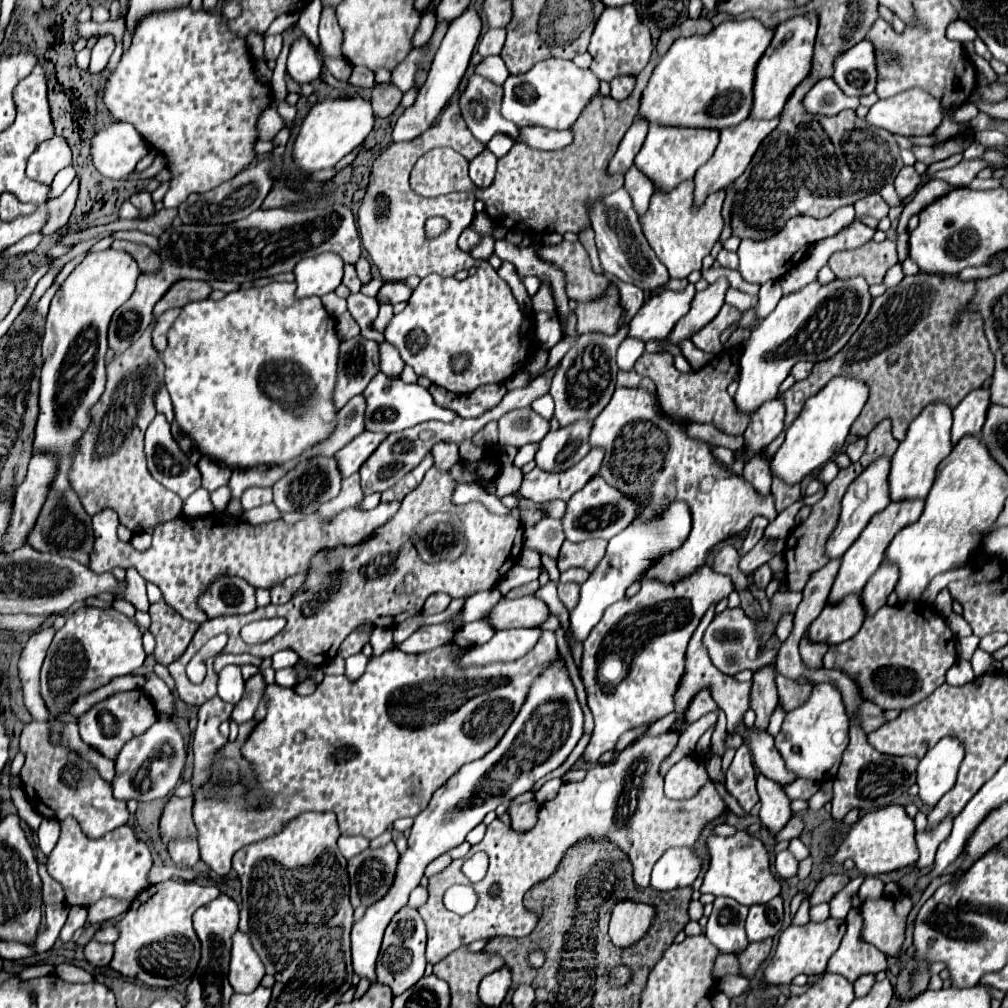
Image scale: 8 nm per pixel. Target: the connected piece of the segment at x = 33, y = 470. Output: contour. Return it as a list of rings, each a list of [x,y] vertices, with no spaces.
[[[32,456],[28,474],[14,496],[12,514],[2,540],[4,554],[10,554],[26,544],[26,538],[34,530],[40,508],[46,500],[52,476],[56,476],[56,460],[52,460],[52,456]]]

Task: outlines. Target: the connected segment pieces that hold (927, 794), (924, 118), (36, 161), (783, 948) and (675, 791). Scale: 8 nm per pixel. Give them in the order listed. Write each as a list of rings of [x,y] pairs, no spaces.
[[[942,738],[920,760],[916,770],[916,784],[920,788],[918,798],[924,804],[936,806],[938,800],[954,786],[962,758],[962,744],[956,738]]]
[[[912,88],[878,100],[870,108],[866,122],[902,136],[928,136],[940,124],[940,100],[920,88]]]
[[[52,136],[42,142],[28,160],[26,176],[44,184],[52,184],[56,172],[72,162],[72,148],[64,136]]]
[[[828,918],[824,922],[808,922],[804,926],[788,926],[778,940],[776,954],[768,968],[764,970],[764,980],[770,984],[790,984],[798,974],[820,976],[826,972],[828,958],[838,950],[844,936],[846,922],[838,918]]]
[[[688,754],[664,776],[664,794],[672,800],[688,800],[708,782],[710,776],[706,772],[706,760],[698,758],[696,754]]]

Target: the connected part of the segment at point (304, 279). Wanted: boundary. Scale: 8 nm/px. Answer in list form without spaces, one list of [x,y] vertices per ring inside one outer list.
[[[332,252],[300,260],[294,266],[294,278],[298,286],[296,298],[324,296],[328,292],[334,292],[342,282],[342,266],[344,260]]]

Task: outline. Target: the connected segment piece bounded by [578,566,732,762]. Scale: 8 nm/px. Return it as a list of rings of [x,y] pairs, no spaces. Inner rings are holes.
[[[702,566],[700,570],[696,570],[696,574],[672,586],[658,582],[642,582],[642,588],[636,596],[624,598],[608,608],[618,610],[618,616],[606,614],[600,624],[592,628],[586,642],[583,642],[582,664],[578,670],[588,694],[588,706],[596,722],[596,730],[582,754],[586,762],[596,762],[606,750],[612,750],[624,732],[648,726],[672,712],[672,688],[676,688],[676,680],[680,680],[680,672],[684,672],[684,648],[692,632],[696,630],[700,616],[704,616],[712,602],[722,600],[730,592],[730,576],[714,574],[710,566]],[[620,632],[626,634],[624,644]],[[614,634],[618,634],[618,642],[606,644]],[[618,650],[626,650],[626,660],[632,660],[630,670],[628,676],[614,686],[614,692],[606,694],[596,678],[596,670],[600,660],[608,652]]]

